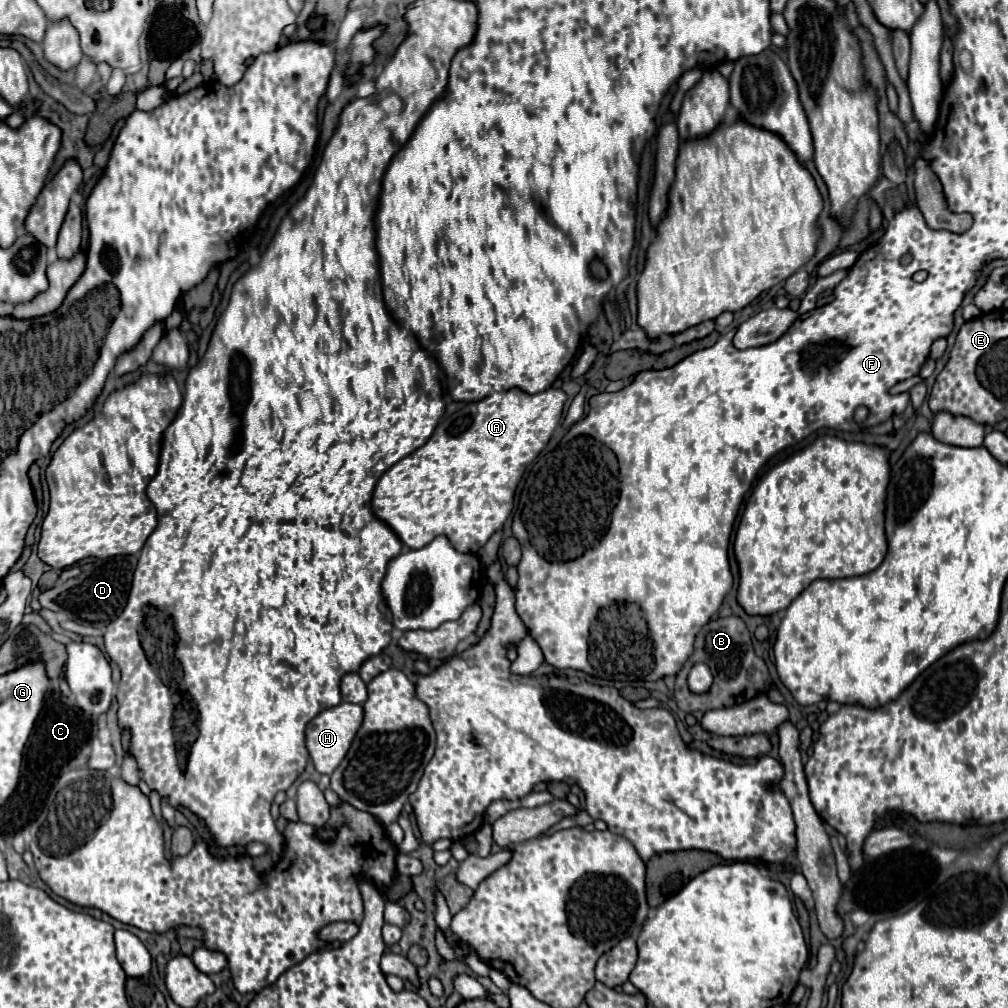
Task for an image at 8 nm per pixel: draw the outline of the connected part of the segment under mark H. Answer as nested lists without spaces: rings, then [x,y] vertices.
[[[341,702],[339,706],[327,708],[309,722],[307,750],[309,750],[311,760],[313,760],[319,774],[331,774],[341,764],[341,760],[345,758],[361,724],[363,724],[363,708],[359,704],[349,704],[349,702]]]

